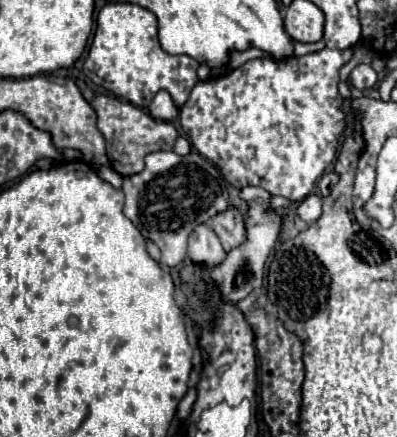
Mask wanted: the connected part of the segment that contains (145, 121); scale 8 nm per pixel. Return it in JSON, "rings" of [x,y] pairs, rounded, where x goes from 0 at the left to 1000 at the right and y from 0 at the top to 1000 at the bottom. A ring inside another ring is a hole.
{"rings":[[[237,217],[227,227],[232,249],[247,263],[247,295],[267,318],[267,355],[272,368],[282,368],[282,382],[307,400],[307,405],[327,405],[343,400],[363,387],[363,359],[373,350],[388,346],[433,346],[438,323],[448,314],[443,291],[433,281],[418,277],[398,277],[388,268],[378,268],[373,259],[363,259],[353,245],[307,231],[287,217]]]}

